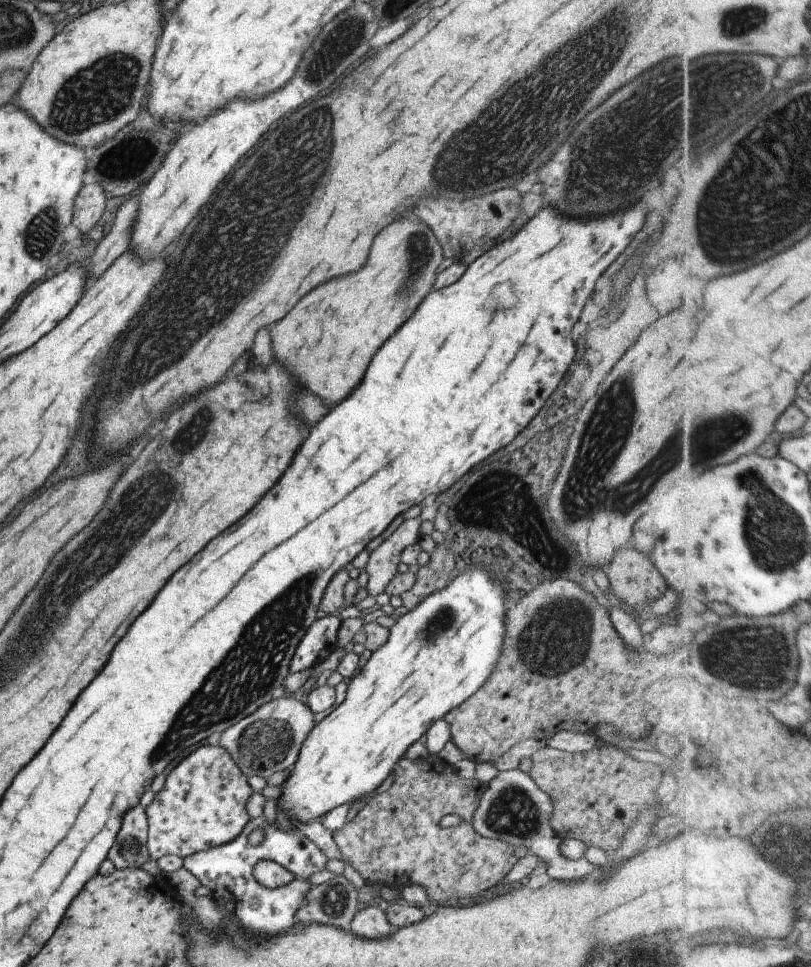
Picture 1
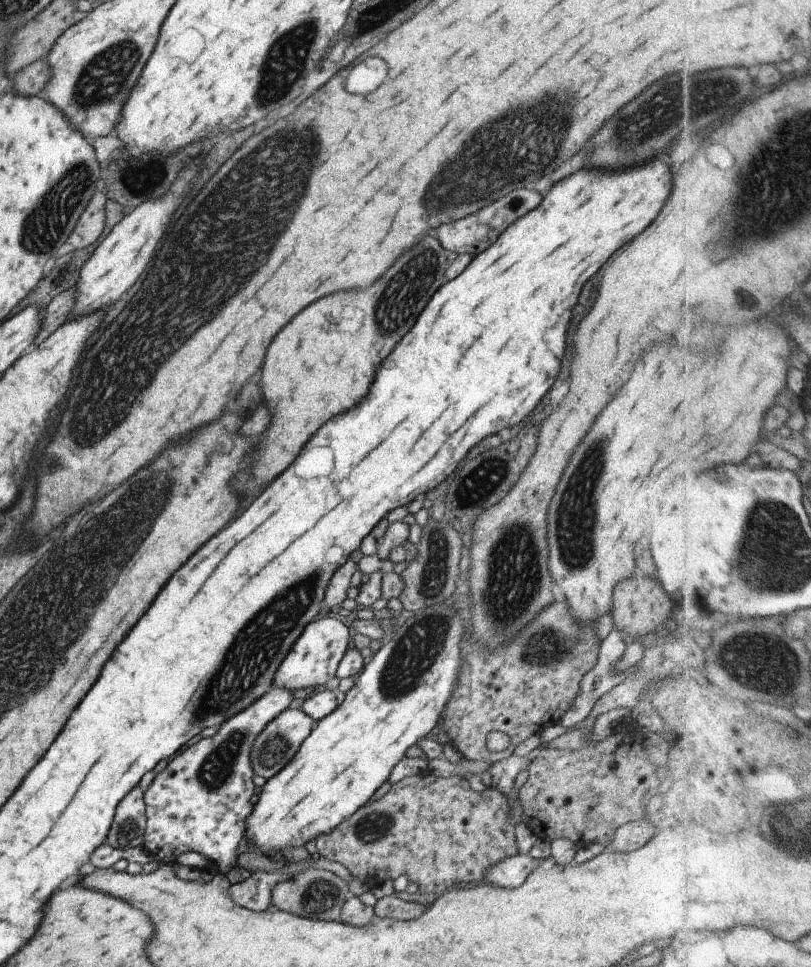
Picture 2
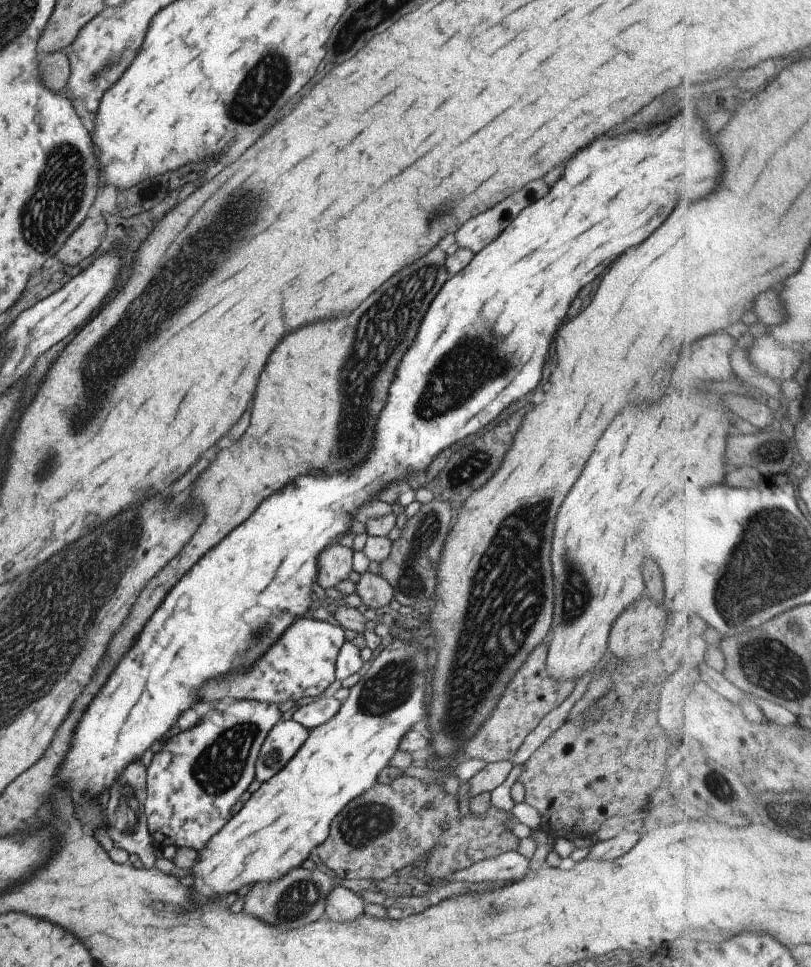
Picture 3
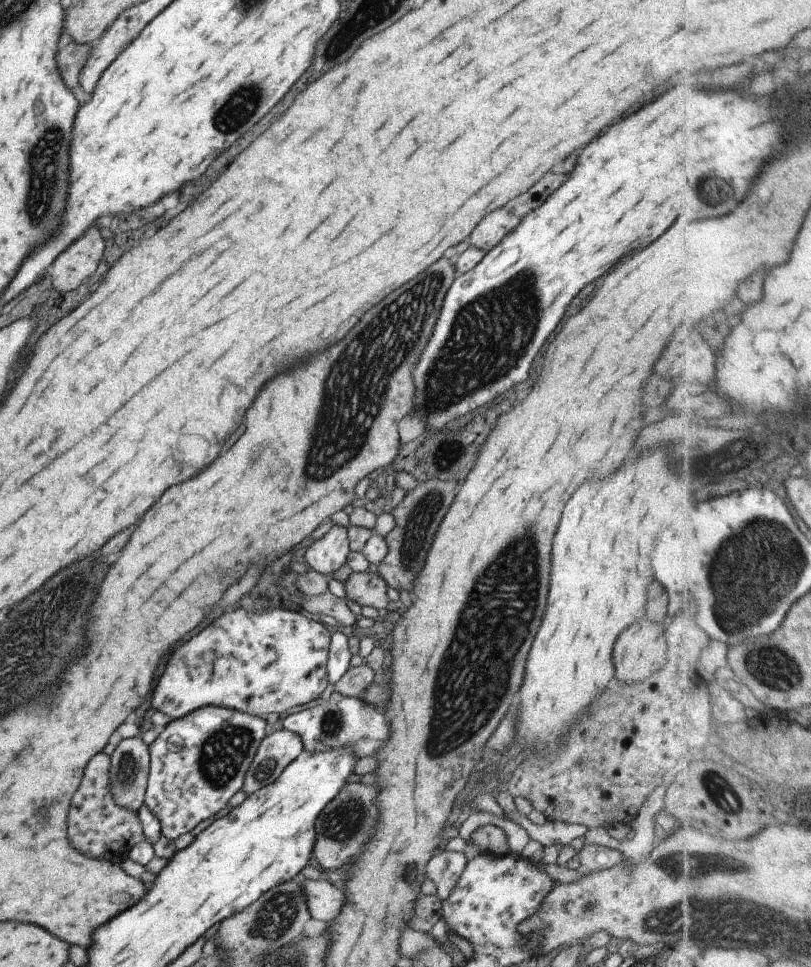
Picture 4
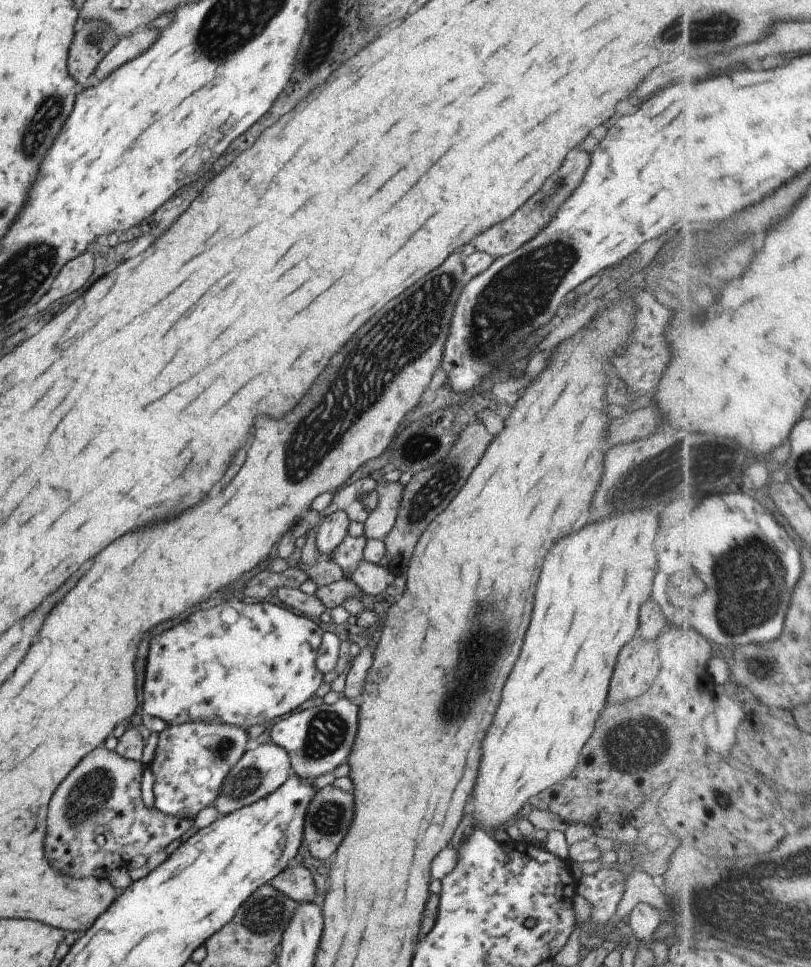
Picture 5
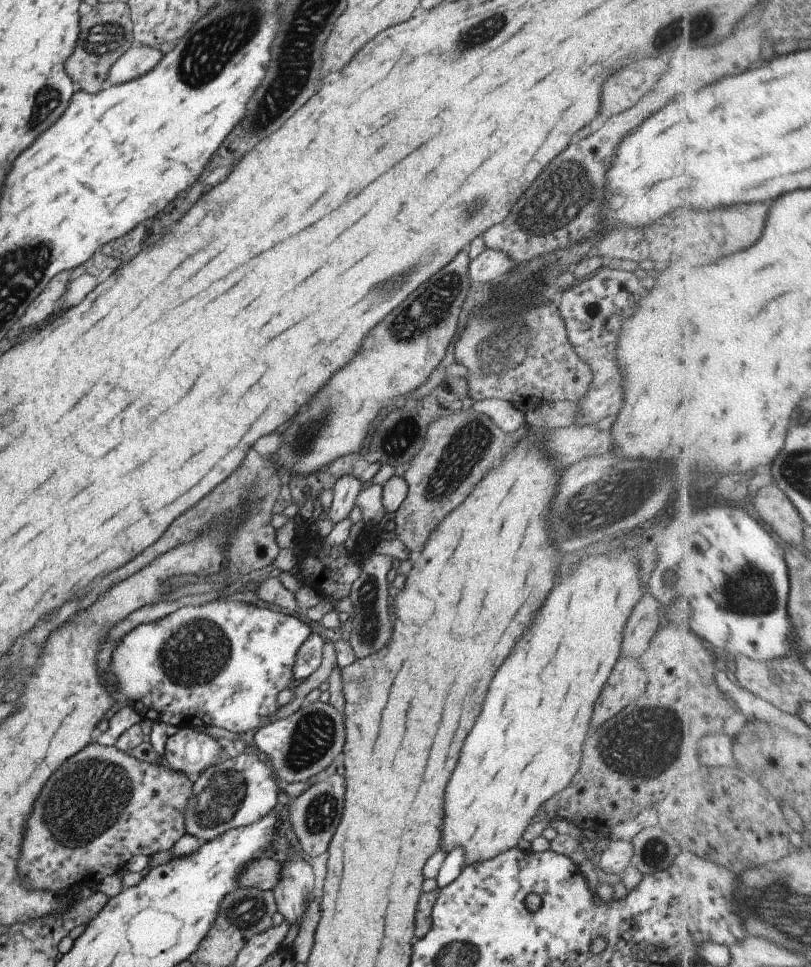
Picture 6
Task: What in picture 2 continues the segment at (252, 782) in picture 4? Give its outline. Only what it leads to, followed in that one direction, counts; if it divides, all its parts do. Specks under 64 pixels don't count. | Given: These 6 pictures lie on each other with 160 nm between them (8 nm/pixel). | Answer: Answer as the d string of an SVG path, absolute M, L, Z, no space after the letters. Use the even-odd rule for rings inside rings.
M287 708L282 714L271 720L270 724L259 733L251 750L250 758L255 774L267 780L278 774L294 758L300 745L310 736L315 725L316 722L304 714L302 709Z

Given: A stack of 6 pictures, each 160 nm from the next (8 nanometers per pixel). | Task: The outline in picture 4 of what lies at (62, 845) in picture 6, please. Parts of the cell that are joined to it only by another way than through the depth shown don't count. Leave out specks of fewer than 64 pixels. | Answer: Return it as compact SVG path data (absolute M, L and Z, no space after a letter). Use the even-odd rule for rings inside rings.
M100 752L96 754L82 776L78 790L72 796L68 810L68 838L76 850L90 858L108 860L112 864L121 864L128 857L130 850L138 842L148 841L144 835L139 814L118 806L110 794L110 756Z

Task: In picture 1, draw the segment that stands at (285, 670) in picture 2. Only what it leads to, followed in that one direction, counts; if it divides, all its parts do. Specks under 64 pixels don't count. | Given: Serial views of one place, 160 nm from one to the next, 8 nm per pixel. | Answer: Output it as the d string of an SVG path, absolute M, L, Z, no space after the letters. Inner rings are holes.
M336 614L316 619L305 632L292 657L289 674L295 675L314 668L339 646L338 631L341 618Z

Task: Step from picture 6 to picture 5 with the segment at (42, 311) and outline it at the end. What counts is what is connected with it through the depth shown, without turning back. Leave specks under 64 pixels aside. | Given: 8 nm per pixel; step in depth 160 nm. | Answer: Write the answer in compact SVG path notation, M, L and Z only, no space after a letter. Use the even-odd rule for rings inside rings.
M90 252L80 256L80 258L77 257L70 260L70 262L66 262L66 265L62 266L62 270L54 278L50 289L36 304L36 308L46 310L52 302L80 290L86 284L86 280L90 278L92 268L94 268L94 264L92 264L92 254Z

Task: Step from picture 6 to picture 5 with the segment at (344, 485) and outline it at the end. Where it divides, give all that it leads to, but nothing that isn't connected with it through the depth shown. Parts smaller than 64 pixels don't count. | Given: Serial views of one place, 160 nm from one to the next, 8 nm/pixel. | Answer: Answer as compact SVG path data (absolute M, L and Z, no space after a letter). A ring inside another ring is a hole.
M336 510L323 518L316 532L316 546L321 556L329 557L332 550L349 535L351 521L346 512Z

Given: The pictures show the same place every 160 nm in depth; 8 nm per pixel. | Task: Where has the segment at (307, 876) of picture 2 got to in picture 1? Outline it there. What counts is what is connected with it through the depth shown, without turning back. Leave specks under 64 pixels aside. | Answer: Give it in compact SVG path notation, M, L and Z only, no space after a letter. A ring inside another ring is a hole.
M342 873L323 884L312 885L296 911L296 924L330 925L350 930L350 922L358 912L357 891L358 882Z

